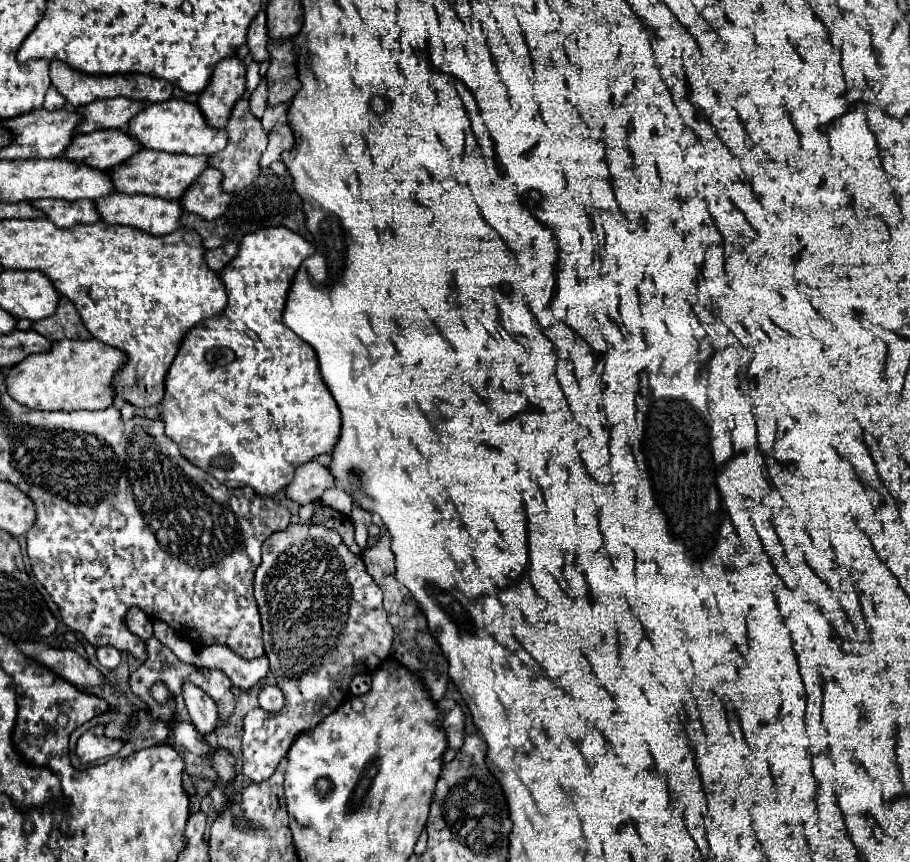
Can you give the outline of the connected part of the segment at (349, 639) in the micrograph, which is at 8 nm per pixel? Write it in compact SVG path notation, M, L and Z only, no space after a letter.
M293 524L281 532L271 534L261 548L261 564L255 572L255 600L261 614L265 656L271 662L271 672L285 694L285 706L279 712L253 708L245 716L243 726L243 754L259 754L261 762L243 762L243 774L251 782L267 780L277 764L289 752L289 746L299 732L315 728L325 716L341 706L349 694L353 676L361 670L373 674L389 656L393 642L393 628L383 608L383 596L375 580L367 574L359 556L351 554L335 530L313 524Z

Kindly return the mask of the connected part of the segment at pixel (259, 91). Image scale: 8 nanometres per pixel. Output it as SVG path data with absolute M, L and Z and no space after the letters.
M261 80L259 86L255 88L255 92L249 96L249 110L255 118L261 118L265 108L267 108L267 84L265 84L265 80Z

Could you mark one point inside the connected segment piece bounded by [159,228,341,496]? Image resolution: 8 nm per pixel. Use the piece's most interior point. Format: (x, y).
(251, 423)

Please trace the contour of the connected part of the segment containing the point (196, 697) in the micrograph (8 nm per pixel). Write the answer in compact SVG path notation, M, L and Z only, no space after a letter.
M185 684L183 698L185 698L187 710L189 710L191 722L195 724L197 732L203 734L203 738L205 738L217 726L217 706L215 706L215 702L203 690L199 690L193 684Z

